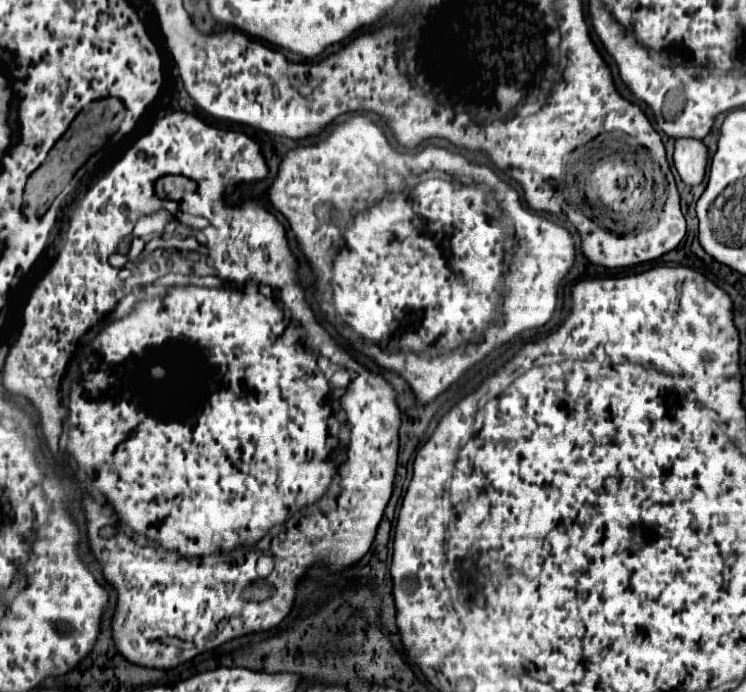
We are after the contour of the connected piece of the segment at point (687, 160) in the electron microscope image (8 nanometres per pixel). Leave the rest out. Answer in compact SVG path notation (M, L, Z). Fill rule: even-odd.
M676 139L674 167L686 185L694 187L702 183L706 173L706 159L708 159L708 151L702 141Z

